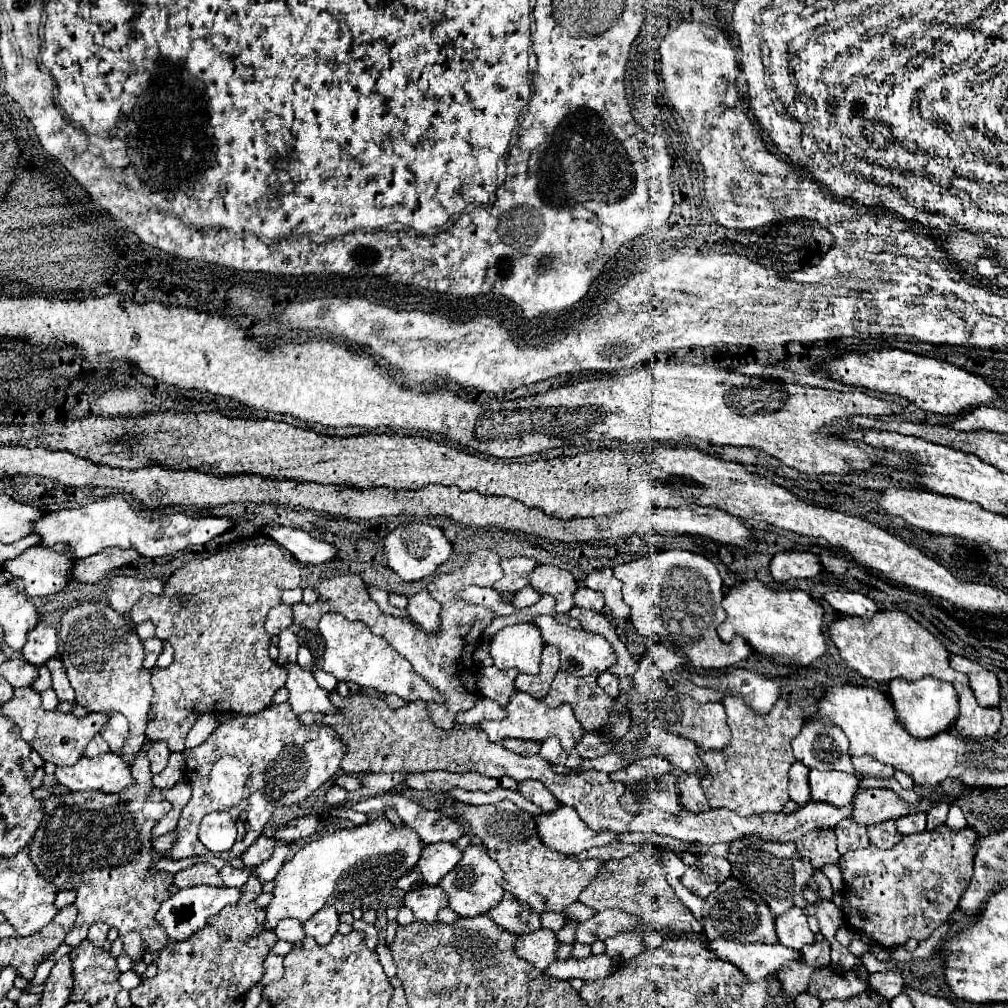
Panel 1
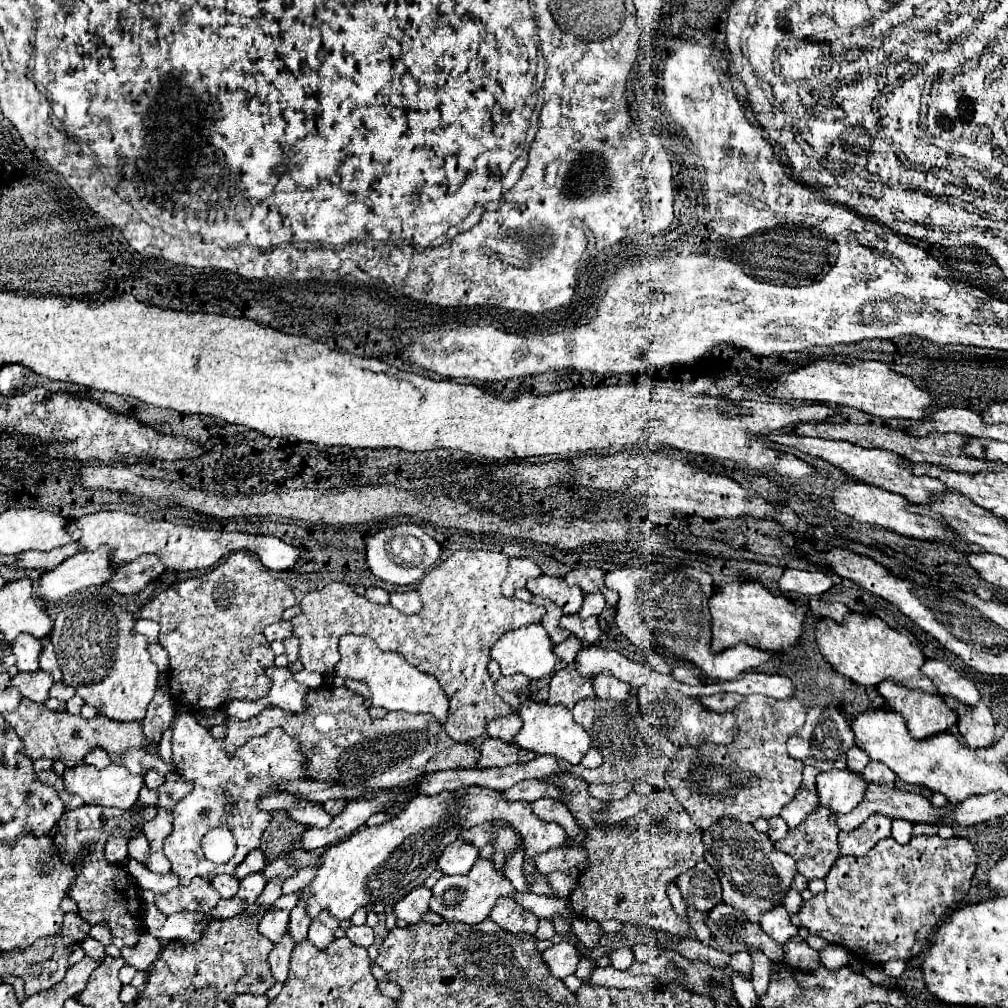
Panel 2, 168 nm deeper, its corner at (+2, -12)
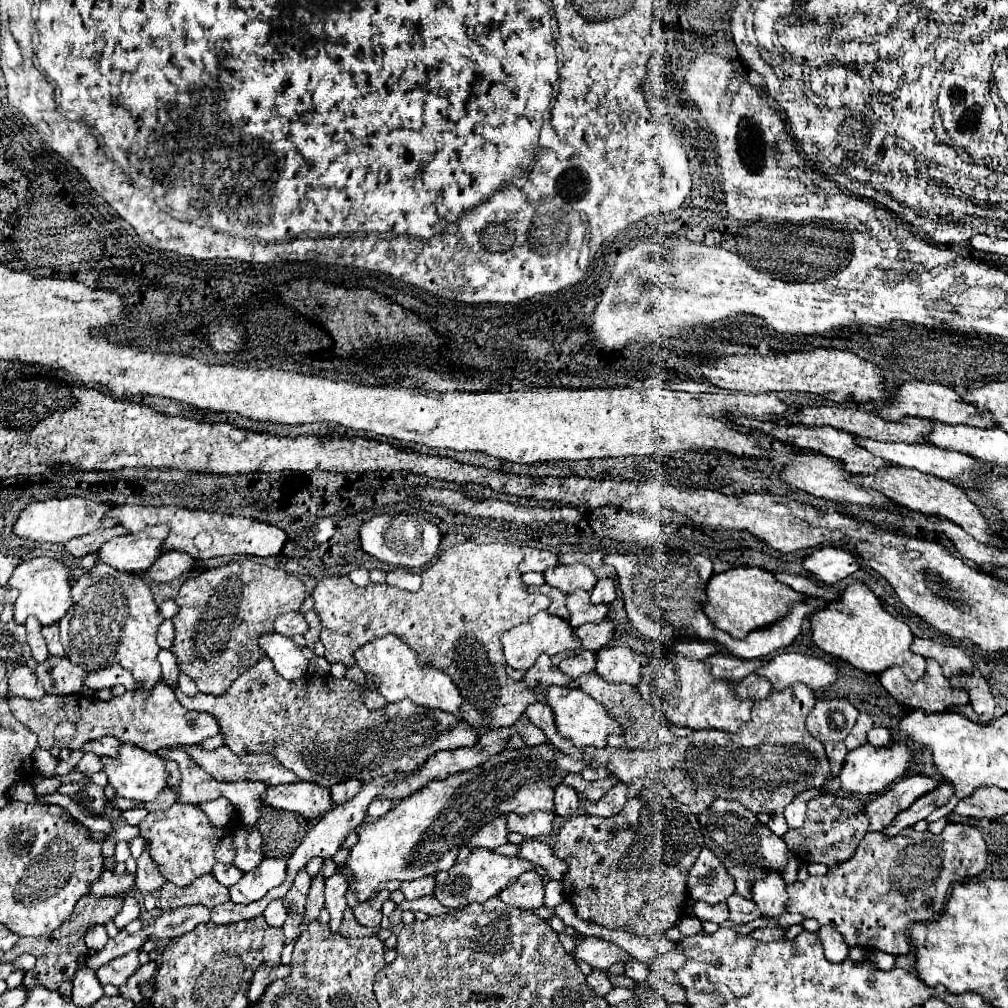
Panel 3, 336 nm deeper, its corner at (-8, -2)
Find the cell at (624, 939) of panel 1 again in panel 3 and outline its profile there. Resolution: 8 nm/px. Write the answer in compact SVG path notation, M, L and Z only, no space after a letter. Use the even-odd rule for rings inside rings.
M630 956L630 960L626 960L626 972L624 972L624 974L626 974L628 978L632 978L632 980L642 982L642 980L648 980L650 968L648 968L648 964L644 964L644 962L636 960L634 956Z

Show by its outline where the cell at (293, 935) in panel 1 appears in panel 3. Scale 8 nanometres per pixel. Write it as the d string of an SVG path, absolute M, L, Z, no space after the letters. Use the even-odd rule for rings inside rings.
M272 900L264 910L264 918L270 926L282 926L286 922L286 908L282 900Z

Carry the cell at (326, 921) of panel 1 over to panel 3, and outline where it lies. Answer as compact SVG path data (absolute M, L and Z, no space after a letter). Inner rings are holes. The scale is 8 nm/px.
M336 872L334 876L330 876L326 880L326 902L324 902L324 908L330 912L328 926L330 926L330 930L334 934L340 930L342 914L348 908L346 890L348 890L348 882L346 882L346 878L340 872Z

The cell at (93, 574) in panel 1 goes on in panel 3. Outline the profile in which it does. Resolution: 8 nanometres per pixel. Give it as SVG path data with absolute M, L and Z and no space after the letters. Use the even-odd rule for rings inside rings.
M168 550L168 552L162 552L162 556L150 566L150 570L146 570L146 576L152 582L170 582L186 574L192 568L192 564L194 564L194 558L190 558L188 554Z

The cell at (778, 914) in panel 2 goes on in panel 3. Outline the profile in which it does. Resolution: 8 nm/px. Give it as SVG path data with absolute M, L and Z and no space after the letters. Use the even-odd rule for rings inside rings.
M770 872L766 880L754 880L752 894L756 906L762 910L764 916L778 918L786 914L786 884L778 872Z

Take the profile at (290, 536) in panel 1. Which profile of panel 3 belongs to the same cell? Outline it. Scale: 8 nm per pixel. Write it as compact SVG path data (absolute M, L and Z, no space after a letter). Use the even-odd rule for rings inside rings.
M124 504L112 506L104 518L118 520L128 534L140 532L152 524L166 524L170 528L162 546L166 550L182 550L194 560L208 560L214 556L234 556L234 554L252 554L252 556L278 556L286 544L286 532L272 524L248 520L242 516L220 516L216 512L204 510L186 510L176 506L140 506Z

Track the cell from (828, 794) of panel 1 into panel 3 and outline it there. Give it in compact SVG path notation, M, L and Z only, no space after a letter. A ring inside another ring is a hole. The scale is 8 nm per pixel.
M906 740L890 744L888 748L874 748L872 744L864 744L848 752L838 778L840 778L842 790L850 794L878 794L878 792L884 792L886 786L894 784L894 780L900 778L910 766L912 766L912 754L908 750Z

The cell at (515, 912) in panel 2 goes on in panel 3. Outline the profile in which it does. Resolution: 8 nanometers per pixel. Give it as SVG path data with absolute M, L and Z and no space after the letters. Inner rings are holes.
M528 870L516 880L516 884L512 884L502 894L498 894L498 898L504 904L510 904L514 908L522 908L522 910L534 912L534 910L544 906L542 878L534 870Z

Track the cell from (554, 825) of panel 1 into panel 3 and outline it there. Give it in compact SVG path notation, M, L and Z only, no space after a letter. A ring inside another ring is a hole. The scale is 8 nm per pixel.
M542 744L534 748L524 748L520 752L504 750L502 754L492 756L486 764L478 768L450 774L446 780L430 782L426 788L404 798L396 808L392 808L382 818L370 820L358 828L358 842L352 846L344 862L344 868L350 870L350 874L346 876L350 890L356 894L358 902L366 902L386 882L416 880L428 874L436 874L440 870L448 870L454 864L458 850L468 842L468 838L490 820L506 812L516 812L520 816L526 816L536 810L552 812L554 788L562 782L562 776L566 776L566 772L558 770L558 766L554 764L552 744Z

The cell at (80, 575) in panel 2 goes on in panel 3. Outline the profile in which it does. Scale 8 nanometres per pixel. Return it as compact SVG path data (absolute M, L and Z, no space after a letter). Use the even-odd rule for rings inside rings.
M148 526L138 534L118 536L108 540L98 552L96 560L124 570L124 572L144 572L162 552L162 540L168 534L168 526Z

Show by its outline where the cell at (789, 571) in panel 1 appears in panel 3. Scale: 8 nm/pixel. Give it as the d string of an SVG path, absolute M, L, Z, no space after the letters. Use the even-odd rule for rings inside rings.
M824 546L814 550L812 556L804 560L804 572L812 574L816 580L824 584L834 584L858 570L856 558L844 550L834 546Z

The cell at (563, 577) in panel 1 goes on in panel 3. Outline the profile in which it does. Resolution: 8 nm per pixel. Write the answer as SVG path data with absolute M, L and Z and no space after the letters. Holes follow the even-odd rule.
M558 564L554 568L546 568L544 578L546 578L546 584L550 584L566 594L570 594L574 590L590 592L596 584L594 572L584 564L574 564L574 566Z

